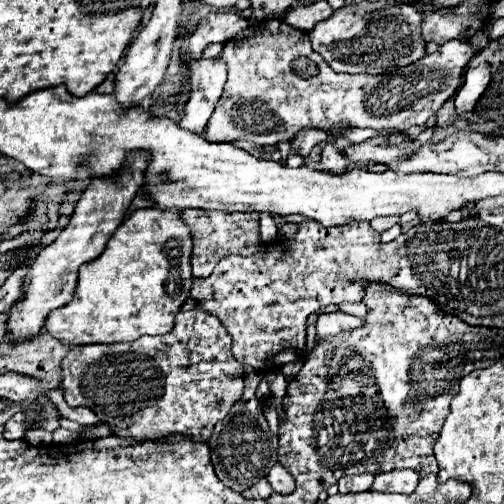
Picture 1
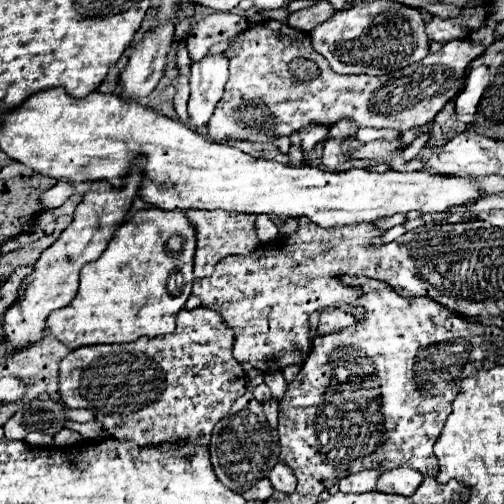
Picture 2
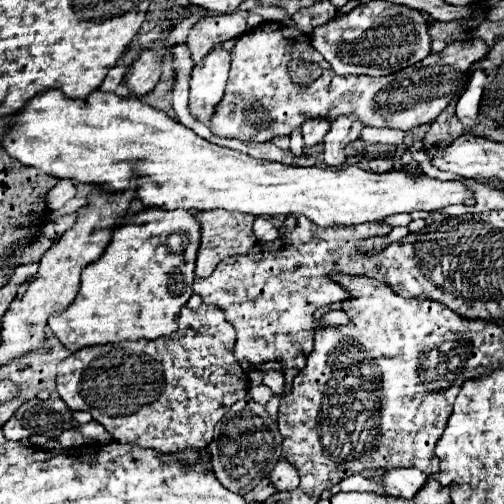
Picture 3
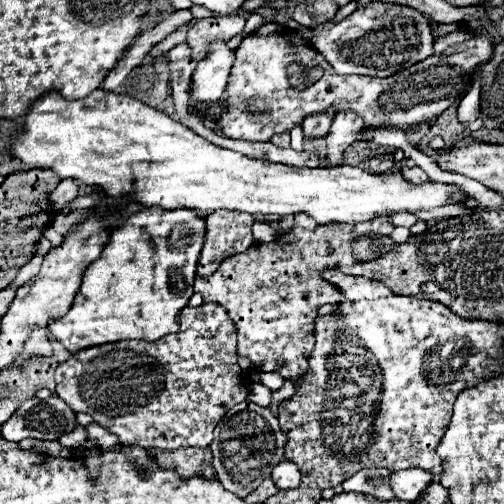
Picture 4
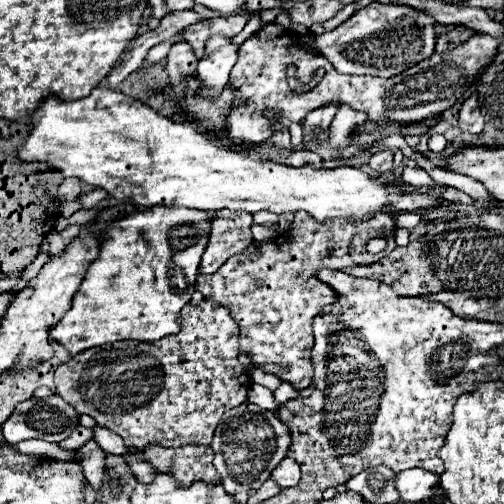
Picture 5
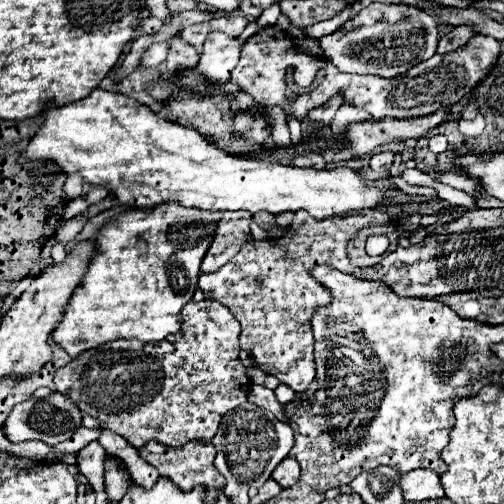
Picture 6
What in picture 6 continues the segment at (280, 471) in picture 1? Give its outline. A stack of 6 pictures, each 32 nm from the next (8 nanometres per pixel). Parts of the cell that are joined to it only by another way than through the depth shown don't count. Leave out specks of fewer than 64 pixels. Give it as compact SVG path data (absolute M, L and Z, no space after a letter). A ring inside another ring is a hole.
M294 458L282 460L276 470L272 472L272 478L282 486L282 488L290 488L292 484L296 484L300 480L300 466Z

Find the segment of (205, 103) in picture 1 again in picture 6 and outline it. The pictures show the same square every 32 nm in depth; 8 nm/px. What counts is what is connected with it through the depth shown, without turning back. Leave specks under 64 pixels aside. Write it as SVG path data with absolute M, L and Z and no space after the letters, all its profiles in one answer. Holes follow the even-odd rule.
M212 32L204 42L204 50L200 54L198 72L212 84L224 86L230 78L232 68L238 64L240 48L244 42L238 42L232 36L224 36L222 32Z

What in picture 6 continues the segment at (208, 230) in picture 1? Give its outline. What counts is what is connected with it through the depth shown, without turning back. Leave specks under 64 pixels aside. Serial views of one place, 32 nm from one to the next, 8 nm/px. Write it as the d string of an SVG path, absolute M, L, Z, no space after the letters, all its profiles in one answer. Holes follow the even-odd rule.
M222 212L224 218L216 222L212 244L202 260L200 272L216 272L224 266L250 238L250 212Z

